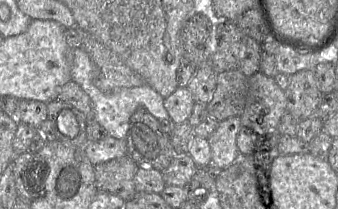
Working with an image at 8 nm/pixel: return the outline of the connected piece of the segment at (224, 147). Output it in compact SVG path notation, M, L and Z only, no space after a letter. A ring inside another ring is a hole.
M231 117L218 122L216 129L207 139L211 150L210 168L221 170L238 160L236 137L241 128L239 117Z

